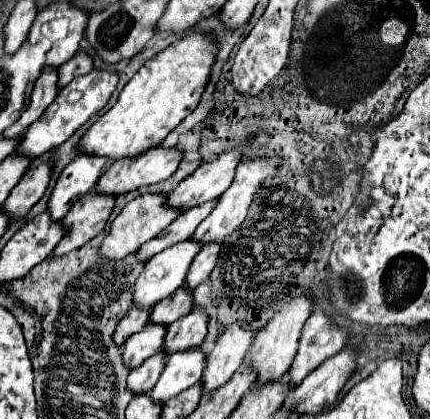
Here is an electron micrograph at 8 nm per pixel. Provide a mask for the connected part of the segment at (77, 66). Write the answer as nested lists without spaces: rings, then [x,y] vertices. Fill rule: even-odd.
[[[77,51],[67,63],[63,63],[59,67],[59,87],[65,87],[67,83],[71,83],[75,77],[79,75],[85,75],[93,69],[93,59],[83,53],[83,51]]]

